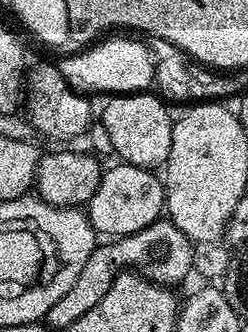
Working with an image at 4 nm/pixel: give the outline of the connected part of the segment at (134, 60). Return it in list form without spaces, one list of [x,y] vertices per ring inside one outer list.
[[[115,36],[104,38],[107,40],[88,46],[91,48],[87,51],[58,62],[58,67],[72,90],[82,95],[89,95],[92,90],[103,91],[106,95],[132,94],[148,90],[154,84],[154,58],[148,46],[143,41],[135,40],[138,39],[135,37],[113,37]]]

